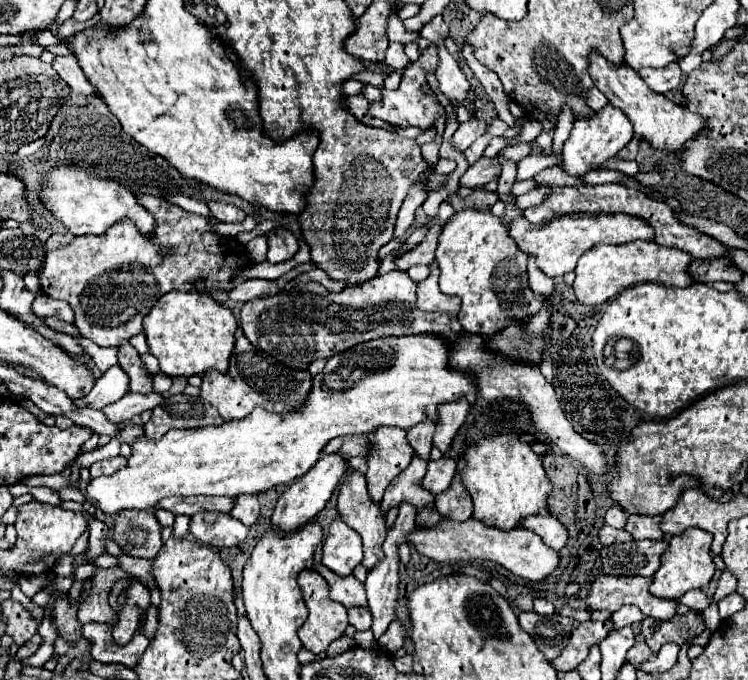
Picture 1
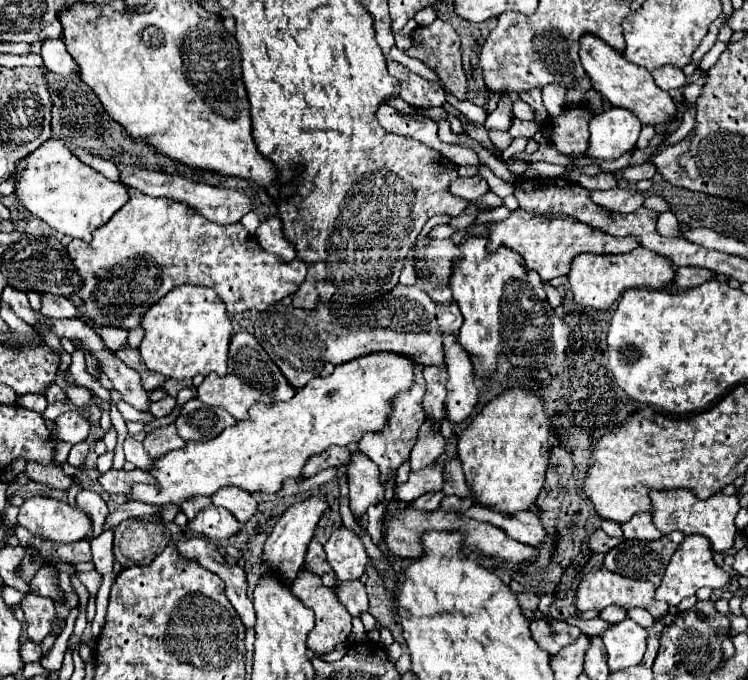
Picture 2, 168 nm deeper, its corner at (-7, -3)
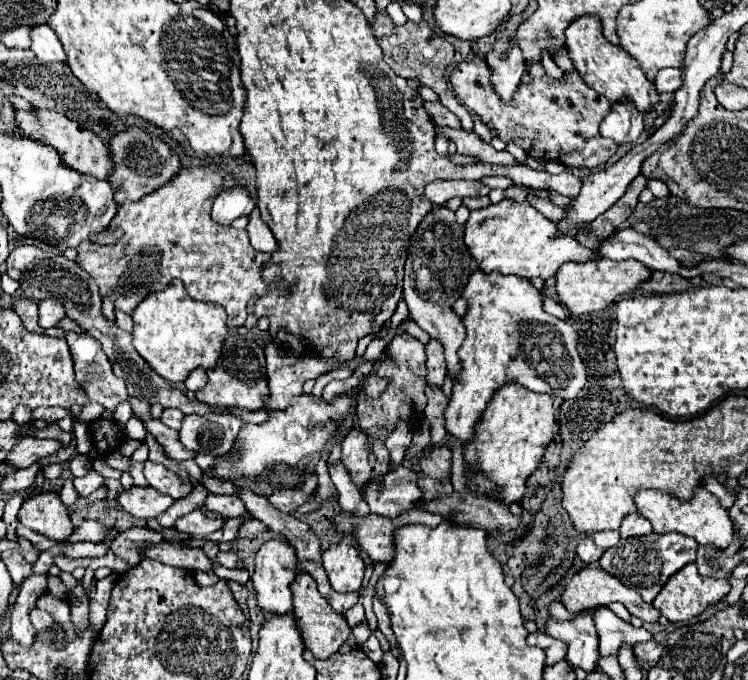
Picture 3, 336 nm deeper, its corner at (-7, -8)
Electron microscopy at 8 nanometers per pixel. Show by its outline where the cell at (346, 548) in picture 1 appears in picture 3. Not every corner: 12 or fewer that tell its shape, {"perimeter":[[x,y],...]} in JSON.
{"perimeter":[[351,542],[323,554],[335,592],[361,588],[365,562]]}

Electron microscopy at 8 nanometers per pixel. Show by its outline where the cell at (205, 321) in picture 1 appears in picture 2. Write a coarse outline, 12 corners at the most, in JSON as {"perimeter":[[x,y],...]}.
{"perimeter":[[175,287],[139,351],[171,379],[227,373],[233,325],[213,289]]}

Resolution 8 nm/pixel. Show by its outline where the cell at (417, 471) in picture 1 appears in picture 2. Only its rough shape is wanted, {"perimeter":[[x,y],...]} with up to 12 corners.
{"perimeter":[[429,421],[419,429],[411,451],[411,471],[429,467],[443,453],[441,433]]}

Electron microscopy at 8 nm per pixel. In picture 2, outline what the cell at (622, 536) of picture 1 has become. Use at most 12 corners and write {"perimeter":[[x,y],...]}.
{"perimeter":[[603,529],[591,535],[589,547],[597,553],[607,553],[621,539],[609,537]]}

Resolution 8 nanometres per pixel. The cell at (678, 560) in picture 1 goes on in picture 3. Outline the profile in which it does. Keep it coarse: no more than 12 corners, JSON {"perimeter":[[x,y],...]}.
{"perimeter":[[673,574],[653,600],[671,622],[687,622],[729,594],[727,580]]}

